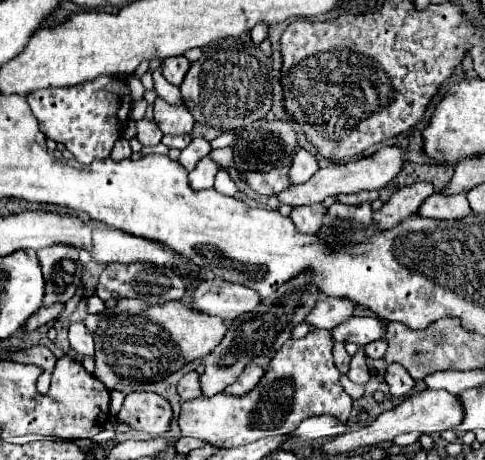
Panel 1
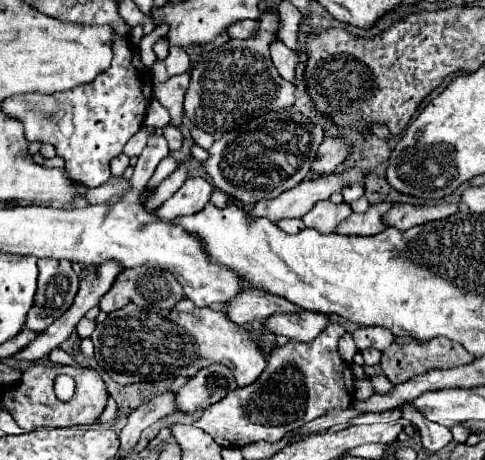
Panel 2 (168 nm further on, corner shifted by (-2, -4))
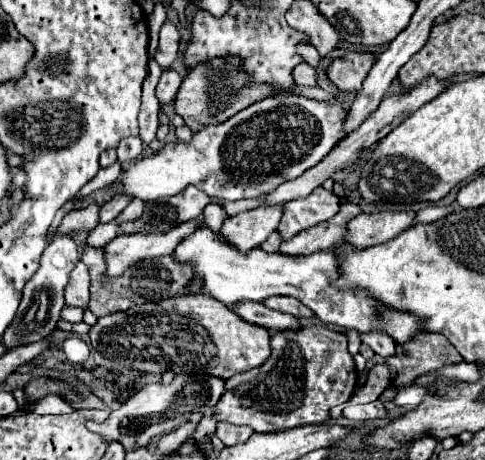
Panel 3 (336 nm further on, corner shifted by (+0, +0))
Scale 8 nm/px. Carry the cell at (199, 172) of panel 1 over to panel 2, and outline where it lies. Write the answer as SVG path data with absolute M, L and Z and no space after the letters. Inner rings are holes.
M191 177L171 199L167 199L157 209L157 217L165 221L173 221L175 217L199 213L207 205L211 193L213 193L213 185L207 179Z

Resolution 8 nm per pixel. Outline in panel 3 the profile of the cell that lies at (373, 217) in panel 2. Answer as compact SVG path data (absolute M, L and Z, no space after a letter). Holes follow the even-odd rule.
M353 203L341 205L341 211L333 219L323 221L311 229L305 229L289 241L283 241L279 251L287 255L311 255L315 251L327 251L345 239L347 223L359 213L361 213L359 205Z

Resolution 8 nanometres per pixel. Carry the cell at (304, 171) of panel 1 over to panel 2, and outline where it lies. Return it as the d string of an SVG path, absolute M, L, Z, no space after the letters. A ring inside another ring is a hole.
M327 137L319 147L317 159L313 163L313 173L333 173L351 151L351 145L343 137Z

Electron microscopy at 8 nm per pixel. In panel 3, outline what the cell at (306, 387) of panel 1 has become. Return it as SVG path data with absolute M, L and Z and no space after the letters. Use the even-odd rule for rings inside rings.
M309 325L299 331L275 331L271 355L259 375L225 391L213 409L215 421L247 425L257 433L275 433L309 423L325 423L329 409L349 401L357 385L355 361L347 351L347 337L329 325Z

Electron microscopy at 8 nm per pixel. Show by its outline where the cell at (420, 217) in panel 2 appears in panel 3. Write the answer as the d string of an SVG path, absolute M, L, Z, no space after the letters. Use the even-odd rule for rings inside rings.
M379 211L379 213L361 213L349 221L347 237L343 241L363 249L375 243L389 241L401 231L409 229L415 223L413 211Z

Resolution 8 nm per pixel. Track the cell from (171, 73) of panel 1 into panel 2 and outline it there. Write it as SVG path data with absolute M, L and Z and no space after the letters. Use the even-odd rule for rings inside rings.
M181 73L171 77L165 83L153 87L153 97L171 113L171 125L179 127L183 115L183 97L189 87L189 73Z

